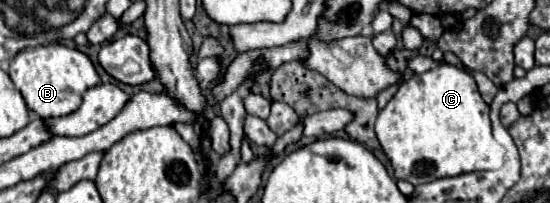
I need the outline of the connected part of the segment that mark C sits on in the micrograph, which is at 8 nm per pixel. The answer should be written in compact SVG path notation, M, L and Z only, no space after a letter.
M440 65L404 81L388 105L378 113L376 137L392 163L394 177L412 185L470 171L500 169L506 149L496 143L490 127L488 105L482 101L474 79L454 67Z

